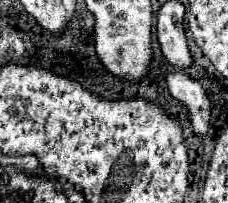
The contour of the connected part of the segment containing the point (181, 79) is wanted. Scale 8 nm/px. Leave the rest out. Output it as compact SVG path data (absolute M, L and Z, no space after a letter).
M185 72L167 74L167 84L171 96L187 108L187 120L191 122L193 134L205 136L209 132L211 102L199 82L191 80Z

